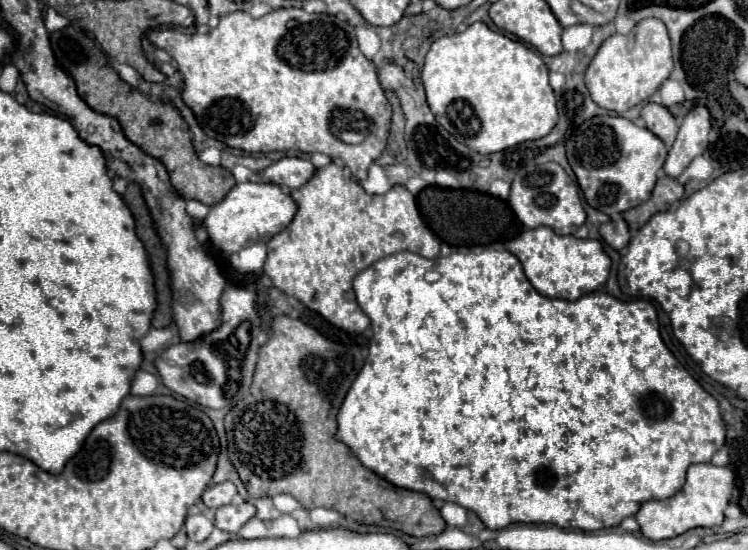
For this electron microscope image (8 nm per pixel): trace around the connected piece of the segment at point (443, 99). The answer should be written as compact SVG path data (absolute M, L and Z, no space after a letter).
M474 23L464 33L452 33L436 39L426 55L422 83L428 107L436 121L452 137L480 155L490 155L522 141L542 139L558 123L556 97L548 83L548 67L544 65L541 55L520 41L512 41L498 31L488 29L484 23Z

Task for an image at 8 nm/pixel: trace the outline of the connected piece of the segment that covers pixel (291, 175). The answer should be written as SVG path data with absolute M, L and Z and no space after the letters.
M284 157L284 159L272 163L270 167L266 167L264 171L260 171L260 177L270 183L276 183L280 187L284 185L288 189L298 189L314 175L314 171L316 171L316 167L306 159Z

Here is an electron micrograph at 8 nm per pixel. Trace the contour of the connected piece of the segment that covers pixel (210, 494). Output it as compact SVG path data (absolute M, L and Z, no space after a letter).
M224 481L224 483L218 483L218 485L208 487L208 489L202 493L202 501L204 501L206 507L216 509L216 507L228 505L234 495L238 495L236 485L230 483L230 481Z

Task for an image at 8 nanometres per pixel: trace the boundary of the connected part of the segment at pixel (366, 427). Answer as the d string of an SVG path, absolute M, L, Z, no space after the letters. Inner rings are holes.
M492 246L456 247L452 255L436 259L426 259L410 251L382 257L354 277L354 293L358 305L370 317L374 335L368 347L368 361L364 361L340 405L336 439L348 445L366 469L392 485L426 493L432 499L458 503L474 511L488 529L504 529L512 523L548 523L560 529L574 527L582 531L616 527L624 517L634 515L644 501L674 495L686 481L686 469L692 463L710 461L726 441L718 401L666 349L658 331L656 309L650 301L622 303L602 291L592 291L576 301L544 297L526 281L520 261L510 251ZM432 269L434 281L430 283L426 281L426 273Z

